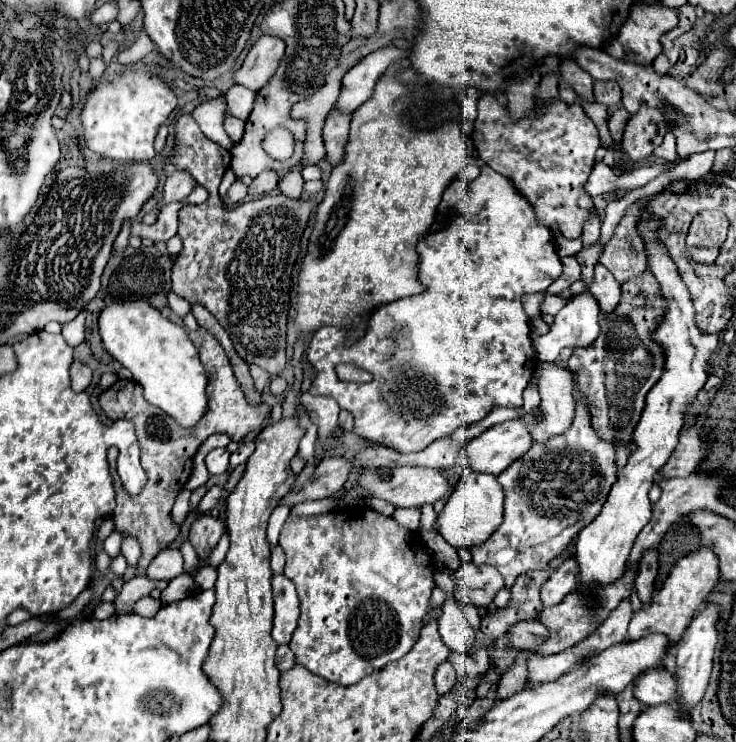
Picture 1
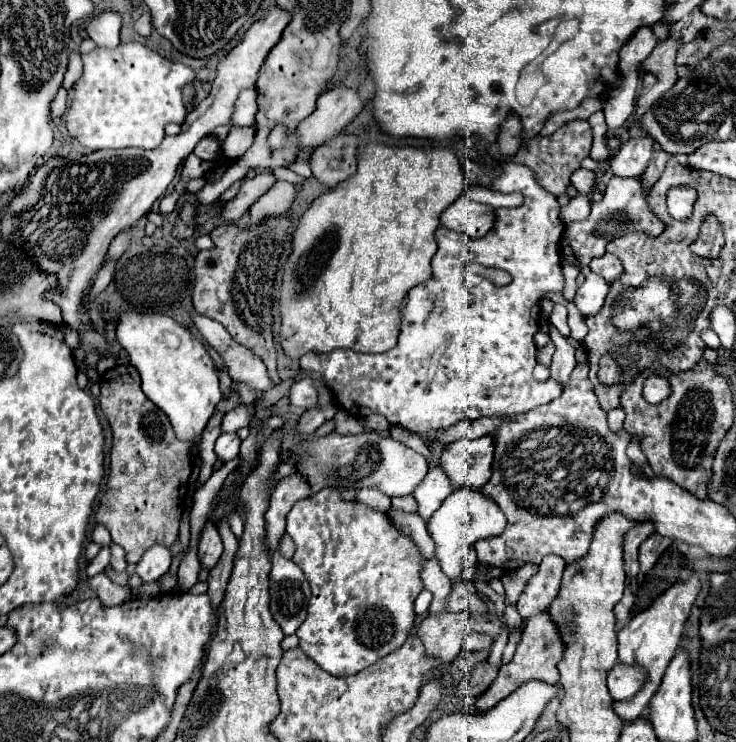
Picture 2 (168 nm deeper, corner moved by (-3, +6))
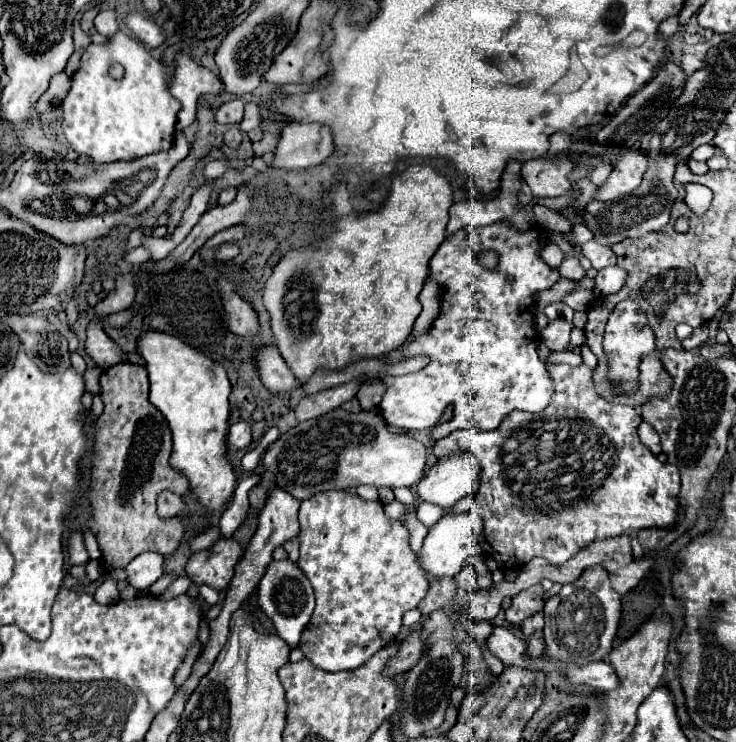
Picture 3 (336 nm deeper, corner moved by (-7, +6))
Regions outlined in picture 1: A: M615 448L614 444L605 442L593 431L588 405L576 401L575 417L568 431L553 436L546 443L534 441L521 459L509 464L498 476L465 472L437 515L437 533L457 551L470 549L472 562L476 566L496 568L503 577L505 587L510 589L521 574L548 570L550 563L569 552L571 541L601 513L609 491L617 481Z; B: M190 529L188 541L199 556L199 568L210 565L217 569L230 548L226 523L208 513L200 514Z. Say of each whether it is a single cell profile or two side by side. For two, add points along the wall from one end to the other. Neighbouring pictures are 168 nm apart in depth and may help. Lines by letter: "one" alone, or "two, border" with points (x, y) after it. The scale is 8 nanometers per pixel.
A: two, border (497, 476), (496, 479), (503, 492), (503, 519), (498, 528), (484, 541), (470, 549)
B: two, border (226, 531), (218, 539), (208, 556), (204, 559), (199, 559)

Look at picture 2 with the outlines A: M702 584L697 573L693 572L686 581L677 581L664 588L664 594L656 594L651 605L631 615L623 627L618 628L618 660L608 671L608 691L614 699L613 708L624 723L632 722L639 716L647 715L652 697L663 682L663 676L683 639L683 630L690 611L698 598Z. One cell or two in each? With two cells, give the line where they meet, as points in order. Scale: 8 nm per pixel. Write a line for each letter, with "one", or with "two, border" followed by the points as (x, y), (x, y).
A: two, border (619, 662), (640, 665), (646, 671), (648, 677), (642, 688), (633, 696), (615, 701)

